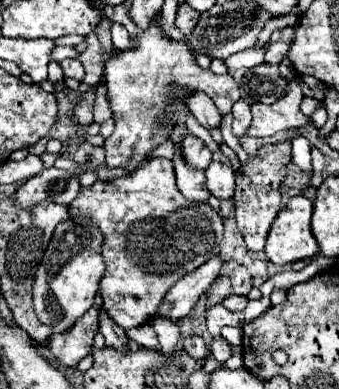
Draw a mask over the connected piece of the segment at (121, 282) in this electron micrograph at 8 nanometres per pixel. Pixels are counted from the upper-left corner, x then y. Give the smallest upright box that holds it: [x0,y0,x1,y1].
[70,159,224,331]

